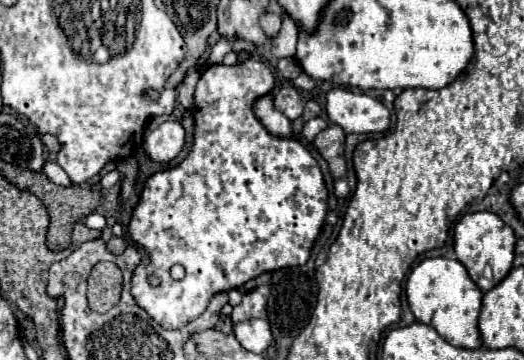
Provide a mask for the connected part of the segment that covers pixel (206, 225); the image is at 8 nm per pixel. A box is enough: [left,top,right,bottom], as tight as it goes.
[129,58,327,330]

